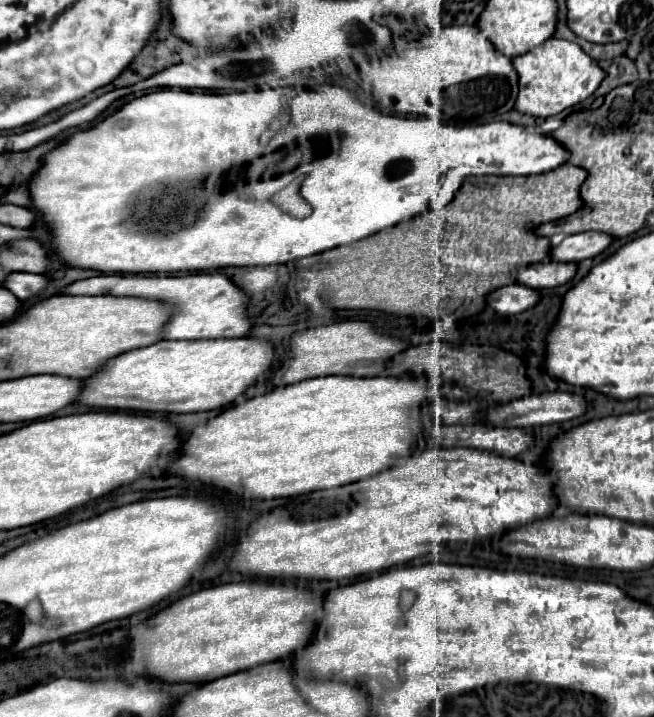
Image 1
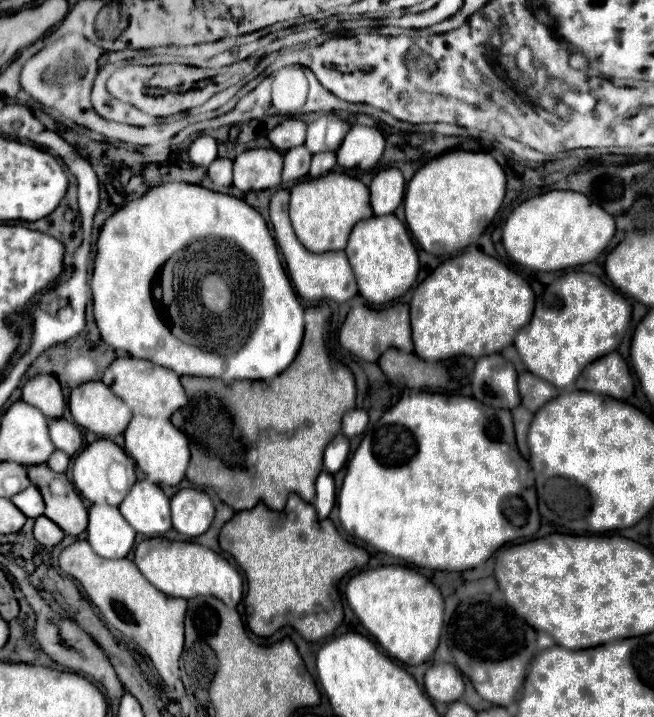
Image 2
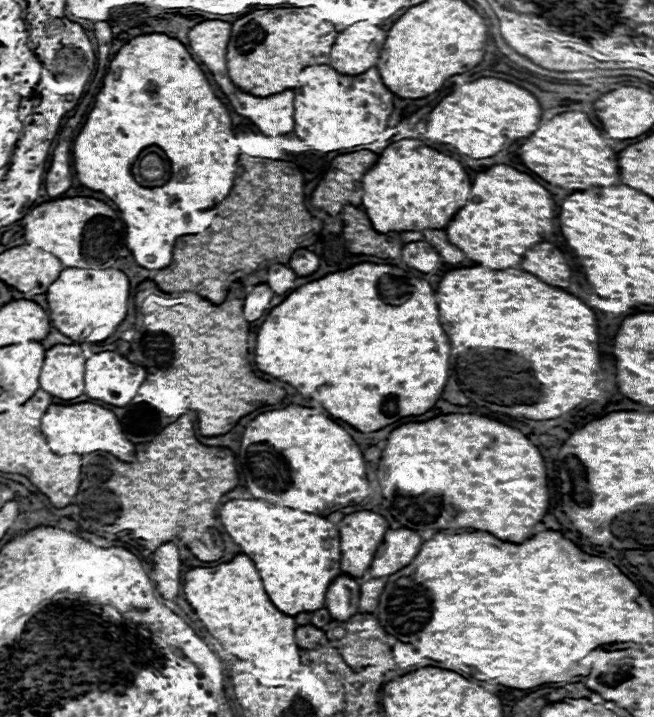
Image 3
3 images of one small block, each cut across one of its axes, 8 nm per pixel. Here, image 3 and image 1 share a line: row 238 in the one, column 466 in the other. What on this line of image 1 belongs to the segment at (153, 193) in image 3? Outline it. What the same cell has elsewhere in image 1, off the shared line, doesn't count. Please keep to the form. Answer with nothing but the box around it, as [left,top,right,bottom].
[30,86,568,274]

